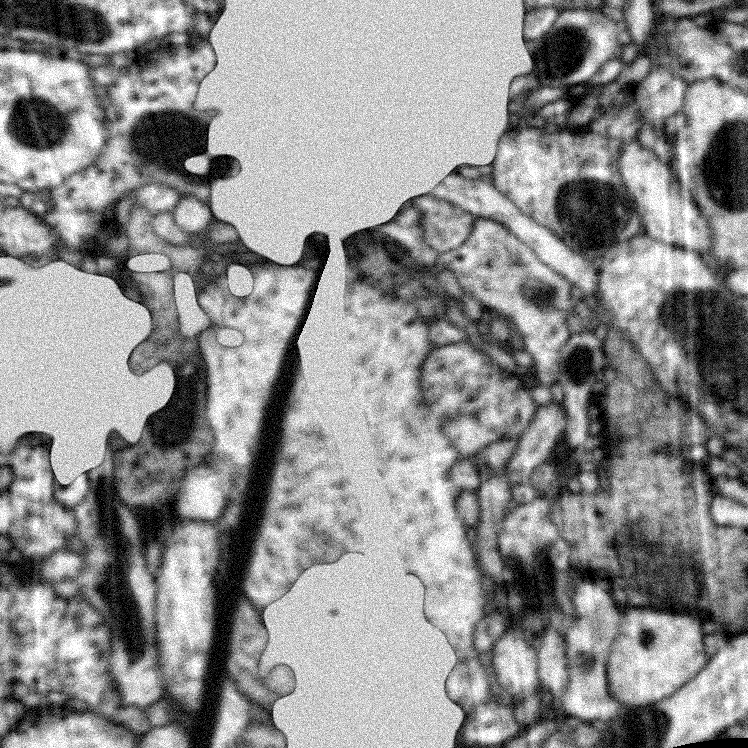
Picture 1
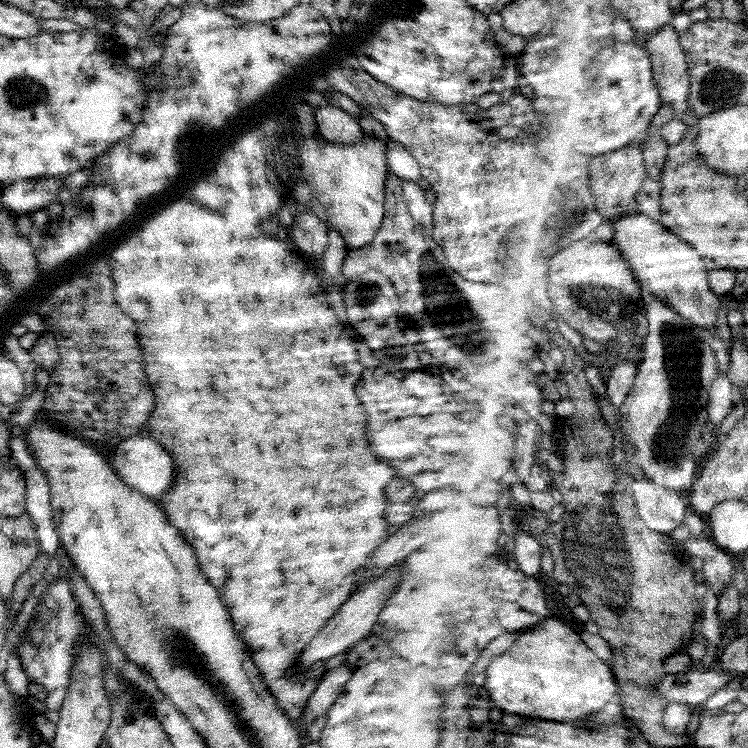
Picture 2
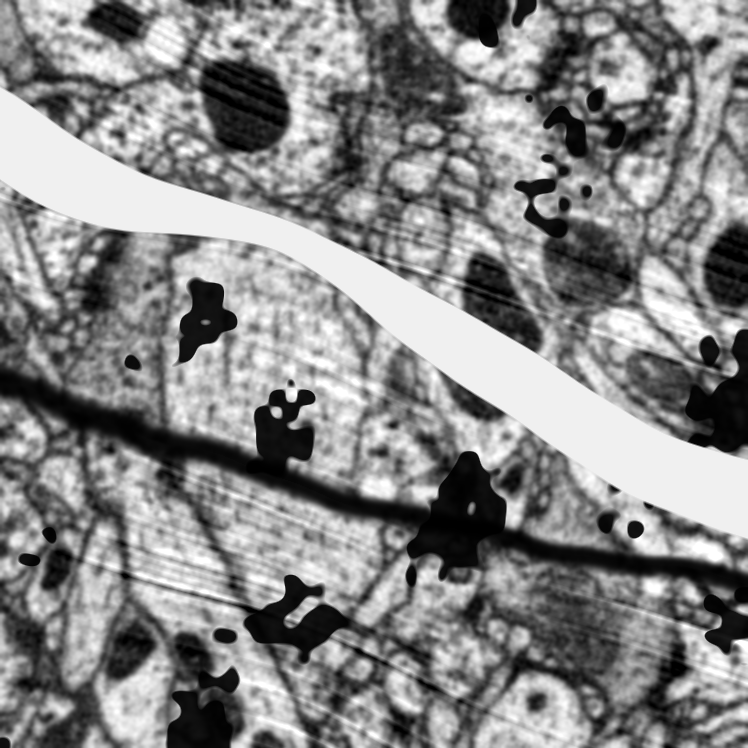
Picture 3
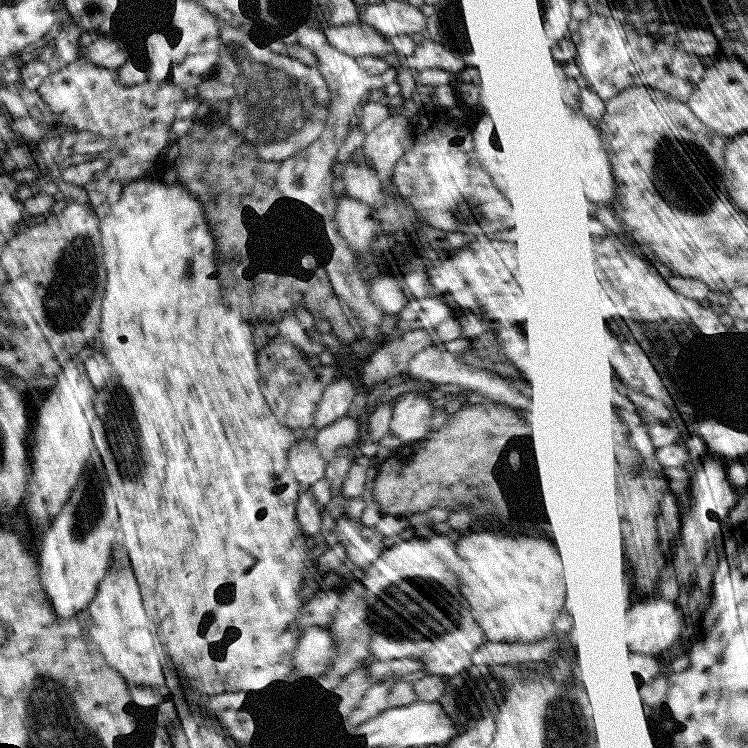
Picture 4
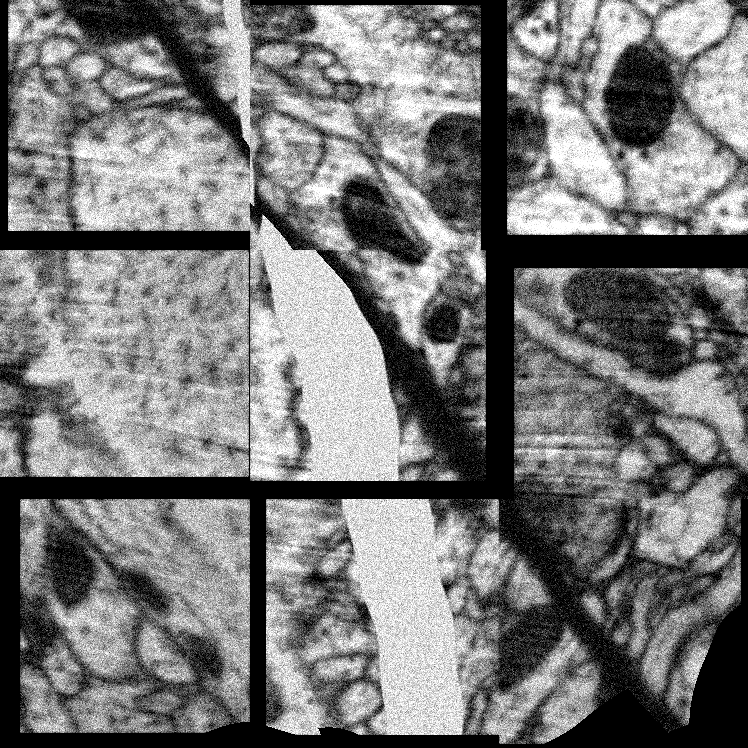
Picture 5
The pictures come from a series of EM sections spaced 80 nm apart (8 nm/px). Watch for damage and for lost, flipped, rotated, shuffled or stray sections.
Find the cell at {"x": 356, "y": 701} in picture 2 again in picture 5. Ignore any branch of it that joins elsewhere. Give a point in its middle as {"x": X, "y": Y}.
{"x": 343, "y": 631}

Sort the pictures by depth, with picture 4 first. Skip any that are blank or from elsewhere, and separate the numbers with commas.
4, 1, 5, 3, 2

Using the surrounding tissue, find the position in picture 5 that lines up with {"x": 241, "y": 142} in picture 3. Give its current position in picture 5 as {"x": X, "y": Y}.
{"x": 110, "y": 39}

